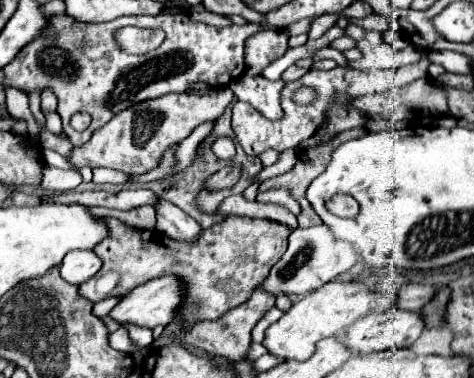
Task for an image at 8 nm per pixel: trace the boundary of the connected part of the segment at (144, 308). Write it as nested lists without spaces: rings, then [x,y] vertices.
[[[162,276],[140,284],[120,298],[110,318],[118,324],[134,324],[142,328],[166,326],[176,320],[176,308],[182,300],[182,284],[174,276]]]

